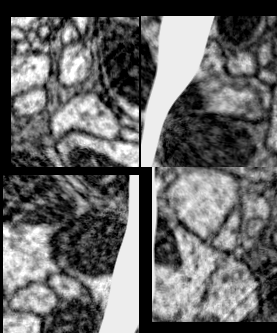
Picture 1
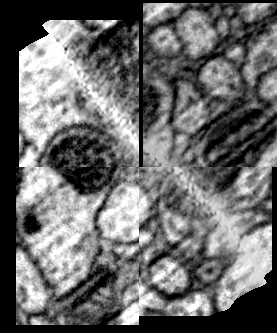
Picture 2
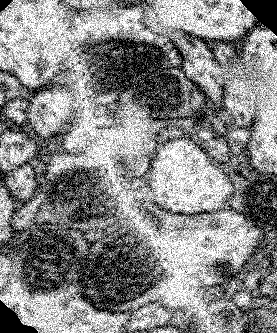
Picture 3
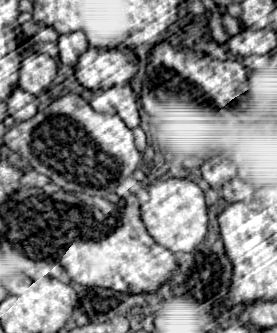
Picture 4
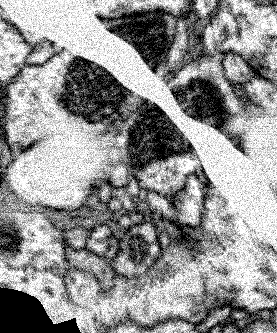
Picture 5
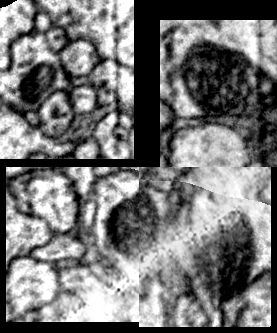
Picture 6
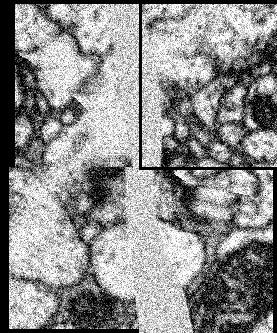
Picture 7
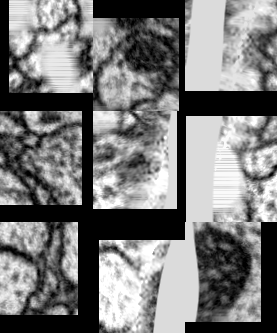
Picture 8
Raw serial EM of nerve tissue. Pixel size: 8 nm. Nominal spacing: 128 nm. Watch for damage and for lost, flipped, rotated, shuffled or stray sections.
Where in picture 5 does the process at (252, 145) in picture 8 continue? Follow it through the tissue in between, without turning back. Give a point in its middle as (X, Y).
(97, 242)

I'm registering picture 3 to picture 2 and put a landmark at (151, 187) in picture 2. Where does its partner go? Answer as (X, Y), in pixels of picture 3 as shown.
(164, 134)

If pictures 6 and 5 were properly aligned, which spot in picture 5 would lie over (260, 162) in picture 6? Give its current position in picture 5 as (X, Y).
(0, 130)

